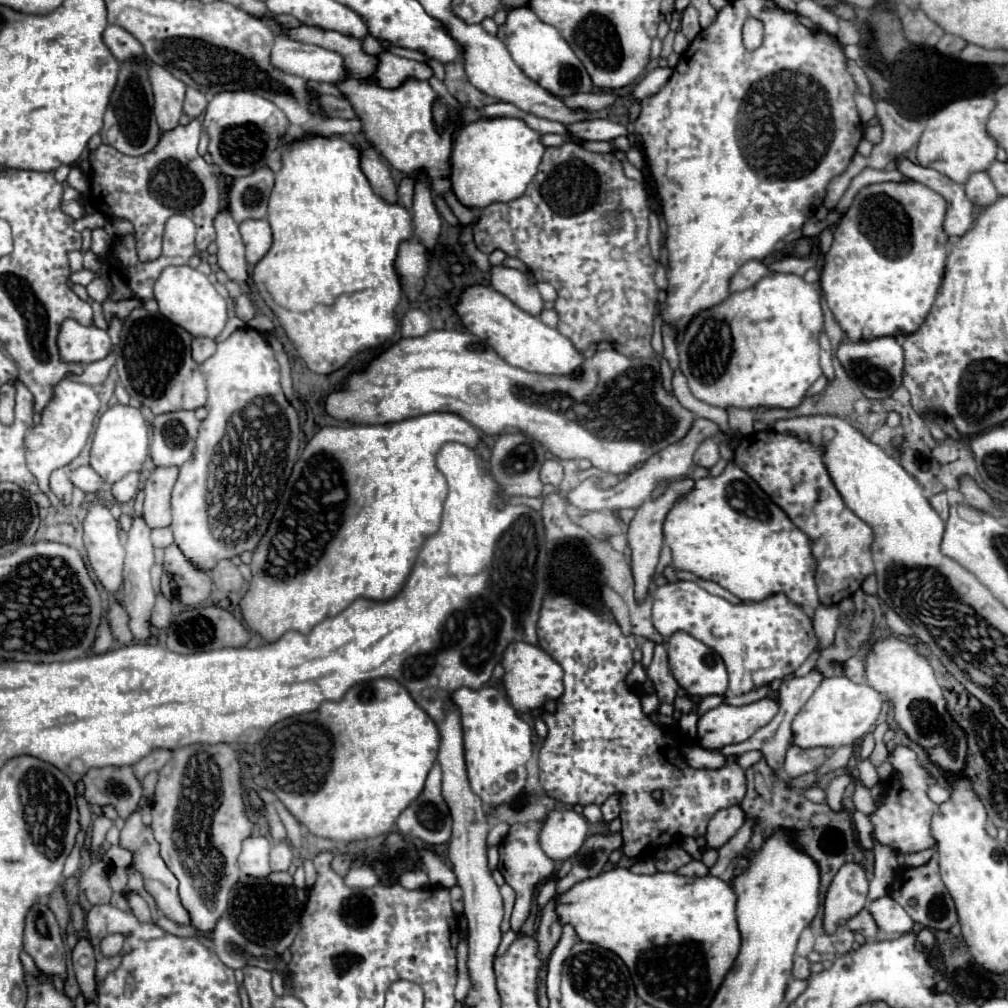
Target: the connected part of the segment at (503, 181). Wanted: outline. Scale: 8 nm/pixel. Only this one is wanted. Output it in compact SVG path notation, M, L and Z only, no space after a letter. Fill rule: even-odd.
M493 118L493 120L477 120L469 122L455 140L451 152L451 190L455 198L467 208L485 208L495 202L511 202L517 200L527 184L533 180L539 160L545 152L545 146L539 142L539 132L531 130L523 120L517 118Z

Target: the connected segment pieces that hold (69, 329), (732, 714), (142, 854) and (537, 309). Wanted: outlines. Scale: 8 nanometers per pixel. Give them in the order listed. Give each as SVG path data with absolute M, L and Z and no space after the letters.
M65 320L57 338L59 356L63 362L91 364L103 360L111 350L111 340L97 326L81 326L77 320Z
M763 698L759 702L753 702L753 704L747 704L747 706L741 706L741 708L721 704L721 706L709 710L709 712L705 712L703 716L699 716L697 744L705 750L721 750L727 744L745 742L755 730L759 730L763 724L767 724L775 716L777 710L779 710L777 700L769 700L769 698Z
M135 812L129 820L125 820L125 828L121 830L121 846L127 848L129 852L133 852L133 868L137 868L141 874L143 874L143 880L145 880L145 888L149 894L153 894L155 898L155 904L157 904L157 910L175 920L177 924L189 924L187 920L187 912L183 912L183 906L179 904L179 896L177 896L177 880L175 876L171 876L171 872L167 872L163 860L159 860L159 846L157 842L153 840L153 832L143 826L141 822L141 814Z
M493 266L491 268L491 286L497 292L503 292L515 306L521 310L537 316L543 310L543 298L537 286L519 270L507 266Z

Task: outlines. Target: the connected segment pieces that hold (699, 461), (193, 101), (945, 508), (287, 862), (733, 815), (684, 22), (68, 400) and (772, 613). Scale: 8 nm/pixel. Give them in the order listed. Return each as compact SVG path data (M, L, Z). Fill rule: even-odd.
M711 438L711 440L705 440L703 444L699 444L695 456L693 456L693 462L697 466L703 466L703 468L711 468L715 466L715 462L719 460L719 448L717 448L717 442Z
M187 88L187 94L185 94L185 102L183 102L183 112L189 116L189 118L197 118L205 112L207 108L207 98L195 90L195 88Z
M939 492L939 494L933 494L931 498L929 498L929 502L931 502L931 506L933 506L933 510L943 518L943 520L947 520L947 512L949 512L949 502L947 502L947 496L945 496L945 492Z
M277 842L271 848L271 870L285 872L293 862L293 848L287 842Z
M739 806L719 810L707 826L707 834L705 834L707 846L701 848L701 850L721 848L743 826L743 822L745 822L745 816L743 816L743 810Z
M689 4L681 16L681 32L687 36L687 40L693 40L699 34L699 30L699 12L695 10L695 6Z
M63 378L59 384L55 384L53 398L45 406L41 422L35 424L33 428L29 428L29 432L25 434L29 470L39 480L39 488L49 496L53 506L57 506L59 500L49 490L49 474L57 468L69 466L83 452L83 448L93 432L93 424L95 424L97 414L99 414L97 392L87 384L77 384L77 382Z
M679 580L655 588L653 626L663 638L681 630L713 648L727 666L729 690L733 694L747 694L783 678L785 674L797 670L819 648L819 638L813 632L811 618L783 592L761 602L731 604L725 598L699 588L695 582Z

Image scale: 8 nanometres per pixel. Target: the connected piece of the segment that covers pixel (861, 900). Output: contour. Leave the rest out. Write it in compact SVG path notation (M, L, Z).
M843 864L835 874L823 902L823 930L833 934L841 922L853 918L867 900L869 880L859 864Z

